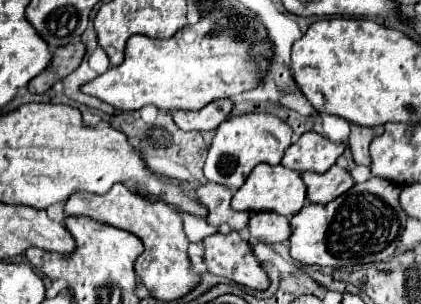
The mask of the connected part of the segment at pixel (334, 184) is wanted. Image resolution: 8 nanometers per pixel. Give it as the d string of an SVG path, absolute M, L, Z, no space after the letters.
M332 165L326 173L306 171L302 173L302 179L308 187L308 199L312 203L322 203L322 205L340 197L354 185L350 173L338 165Z

